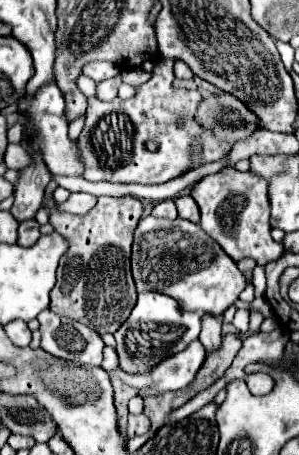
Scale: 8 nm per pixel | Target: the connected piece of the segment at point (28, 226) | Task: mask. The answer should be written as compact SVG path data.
M30 219L30 221L22 221L20 223L20 227L18 227L18 245L22 245L22 247L30 247L30 245L34 245L36 241L38 241L38 237L40 237L40 231L38 231L38 223L34 221L34 219Z

